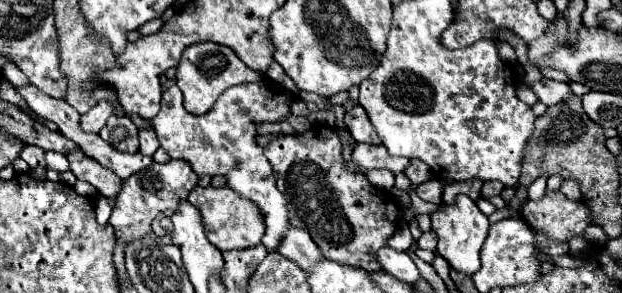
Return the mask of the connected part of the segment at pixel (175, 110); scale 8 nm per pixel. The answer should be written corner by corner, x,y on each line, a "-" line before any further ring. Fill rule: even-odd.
264,76
264,80
260,82
248,82
226,88
218,96
210,112
206,112
204,116
194,116
186,112
183,94
174,84
164,90
160,100
162,108
152,120
156,138
160,140
160,146
168,150
170,158
186,160
198,176
224,176
228,188
238,192
240,198
246,198
258,206
266,224
262,244
268,248
268,252
276,250
276,244
280,244
284,232
288,232
290,222
284,194
278,192
272,166
264,156
262,146
258,146
256,142
256,124
286,120
290,116
292,100
292,92

